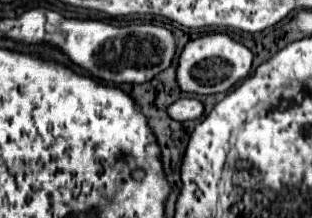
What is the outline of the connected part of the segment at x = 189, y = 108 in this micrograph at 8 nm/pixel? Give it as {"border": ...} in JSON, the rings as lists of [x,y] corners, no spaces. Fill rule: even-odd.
{"border":[[[185,97],[175,101],[169,107],[169,115],[175,121],[189,121],[189,119],[199,119],[203,115],[203,103],[193,97]]]}

